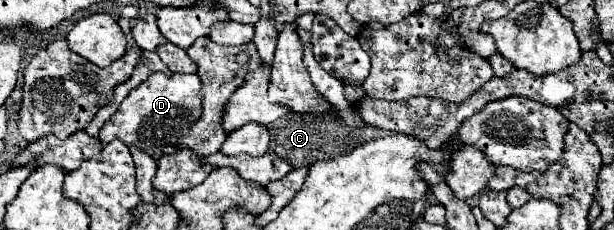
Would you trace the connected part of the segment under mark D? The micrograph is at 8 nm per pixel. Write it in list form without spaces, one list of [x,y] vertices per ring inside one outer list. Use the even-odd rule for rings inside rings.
[[[163,72],[151,74],[141,86],[129,92],[121,102],[119,110],[103,124],[97,138],[101,144],[119,138],[127,146],[137,146],[145,152],[153,148],[163,148],[165,144],[175,144],[181,136],[189,134],[189,128],[201,116],[201,80],[197,74],[171,74],[167,78]]]

